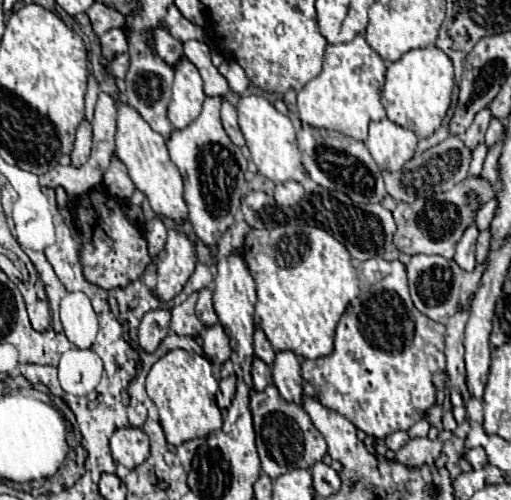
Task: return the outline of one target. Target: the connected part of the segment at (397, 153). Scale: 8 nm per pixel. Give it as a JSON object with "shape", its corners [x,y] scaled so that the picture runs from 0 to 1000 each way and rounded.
{"shape":[[[751,236],[724,248],[720,280],[712,284],[736,328],[751,340],[783,340],[810,312],[814,268],[802,256],[779,252]]]}

